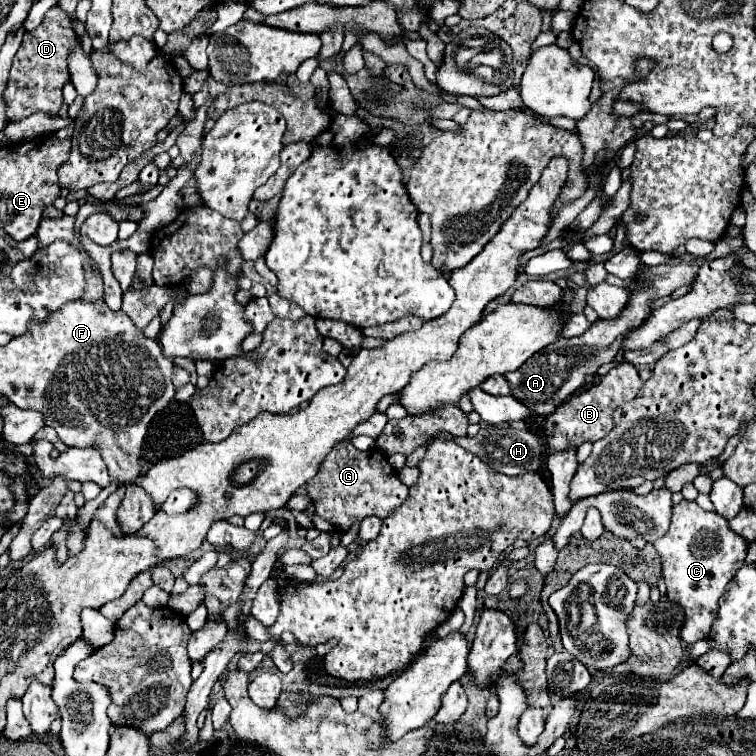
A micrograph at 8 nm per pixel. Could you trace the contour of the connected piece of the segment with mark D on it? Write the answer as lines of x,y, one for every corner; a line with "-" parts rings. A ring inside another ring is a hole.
57,6
47,10
43,22
35,30
25,32
21,48
17,50
13,58
13,66
9,72
9,84
5,90
7,118
11,122
23,120
31,116
33,112
45,112
49,116
57,116
63,104
61,88
65,82
69,82
67,52
73,48
75,42
77,42
77,36
71,28
71,22
67,14

